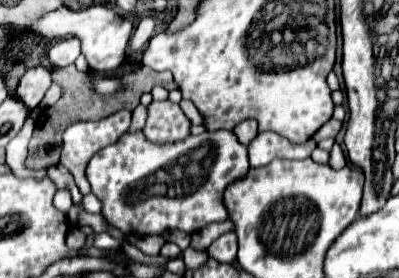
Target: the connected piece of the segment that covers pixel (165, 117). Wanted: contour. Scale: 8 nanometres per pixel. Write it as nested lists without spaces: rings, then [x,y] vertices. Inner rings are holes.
[[[153,101],[149,105],[147,125],[143,129],[145,137],[155,143],[173,143],[189,135],[189,119],[177,103],[171,101]]]

